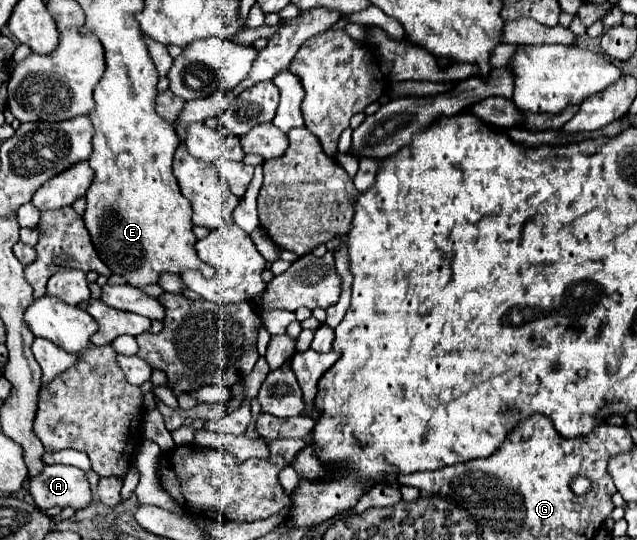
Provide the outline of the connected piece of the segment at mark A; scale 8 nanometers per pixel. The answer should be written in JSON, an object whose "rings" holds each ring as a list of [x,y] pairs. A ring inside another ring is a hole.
{"rings":[[[46,465],[38,477],[28,481],[28,491],[42,511],[48,507],[86,509],[92,503],[86,473],[70,465]]]}

